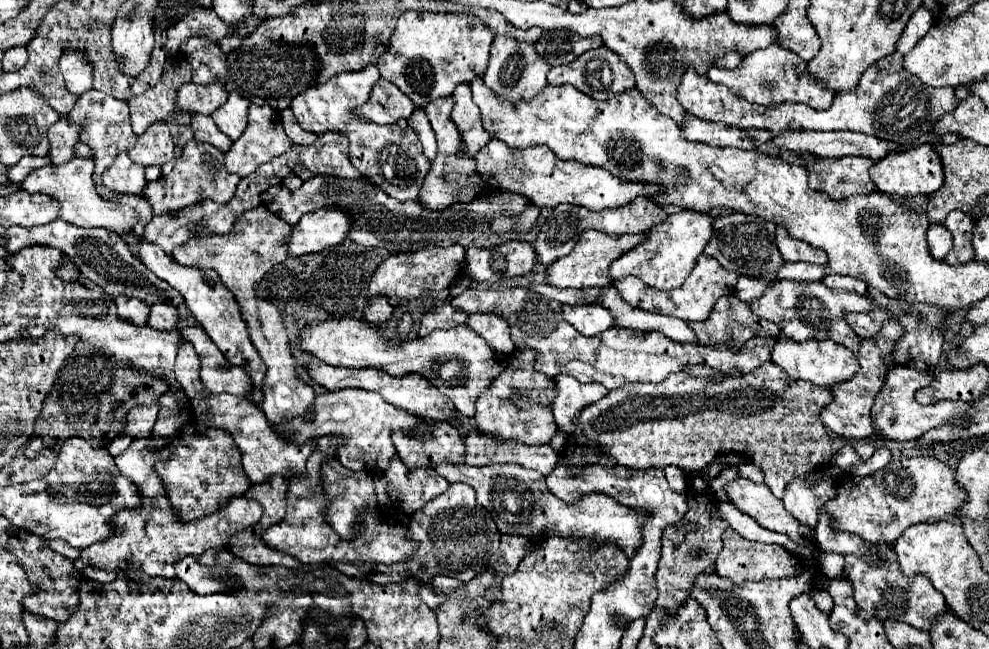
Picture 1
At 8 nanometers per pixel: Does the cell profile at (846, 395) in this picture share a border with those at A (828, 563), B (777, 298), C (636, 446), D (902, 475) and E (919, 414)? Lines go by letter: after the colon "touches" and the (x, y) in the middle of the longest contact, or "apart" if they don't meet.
A: apart
B: touches (858, 346)
C: touches (824, 408)
D: apart
E: touches (873, 403)

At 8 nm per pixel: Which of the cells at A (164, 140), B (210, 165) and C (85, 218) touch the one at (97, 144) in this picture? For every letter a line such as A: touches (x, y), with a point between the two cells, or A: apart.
A: touches (135, 144)
B: touches (147, 204)
C: touches (112, 200)

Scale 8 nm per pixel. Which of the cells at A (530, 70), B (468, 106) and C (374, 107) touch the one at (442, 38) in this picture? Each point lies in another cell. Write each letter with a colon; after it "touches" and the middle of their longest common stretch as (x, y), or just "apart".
A: touches (489, 55)
B: touches (459, 84)
C: touches (400, 90)

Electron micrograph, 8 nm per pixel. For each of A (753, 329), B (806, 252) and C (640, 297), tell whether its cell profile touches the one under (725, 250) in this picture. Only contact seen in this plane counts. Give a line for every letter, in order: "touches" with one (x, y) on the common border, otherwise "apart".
A: apart
B: touches (776, 245)
C: touches (720, 264)

